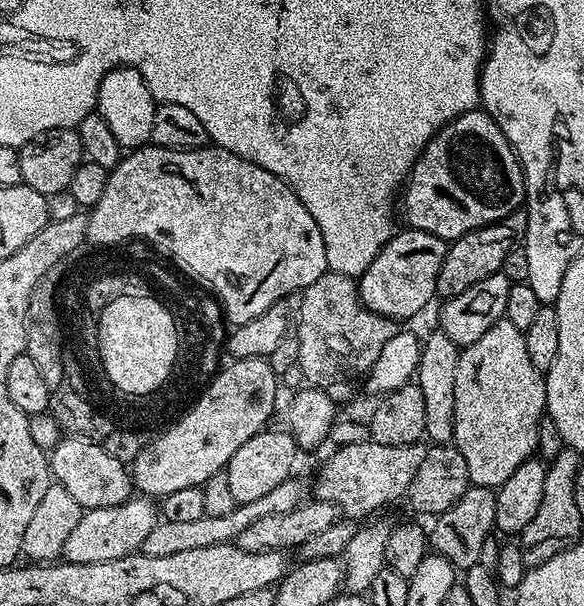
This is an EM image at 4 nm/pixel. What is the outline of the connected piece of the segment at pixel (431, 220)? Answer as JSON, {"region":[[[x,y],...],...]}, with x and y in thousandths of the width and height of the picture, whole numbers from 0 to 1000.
{"region":[[[813,178],[795,185],[771,206],[745,218],[735,238],[723,243],[685,320],[685,353],[687,358],[688,353],[695,358],[697,375],[740,383],[740,389],[776,396],[818,380],[824,373],[868,360],[899,332],[897,284],[877,238],[870,238],[863,218],[856,218],[839,188],[824,178]]]}

